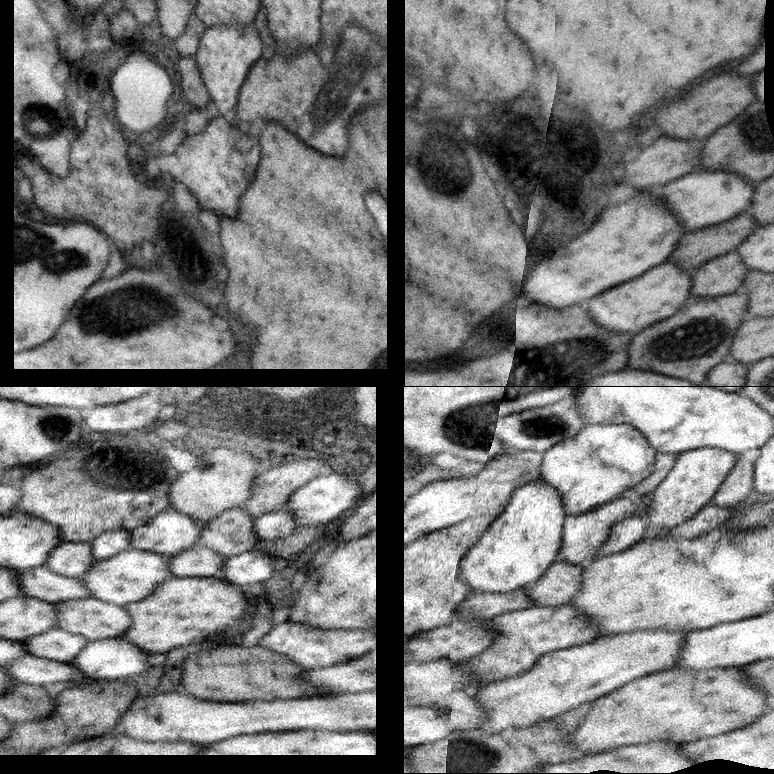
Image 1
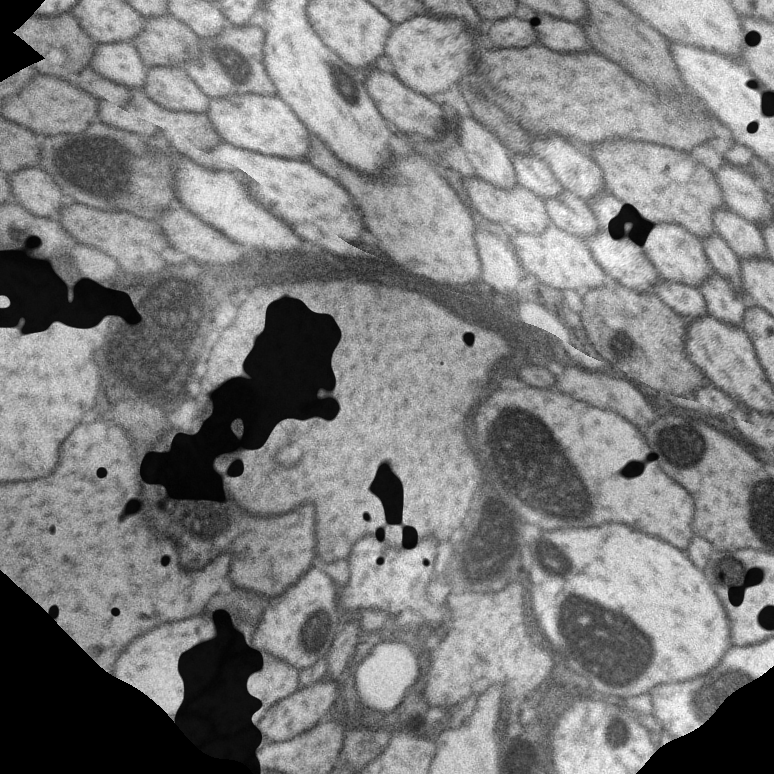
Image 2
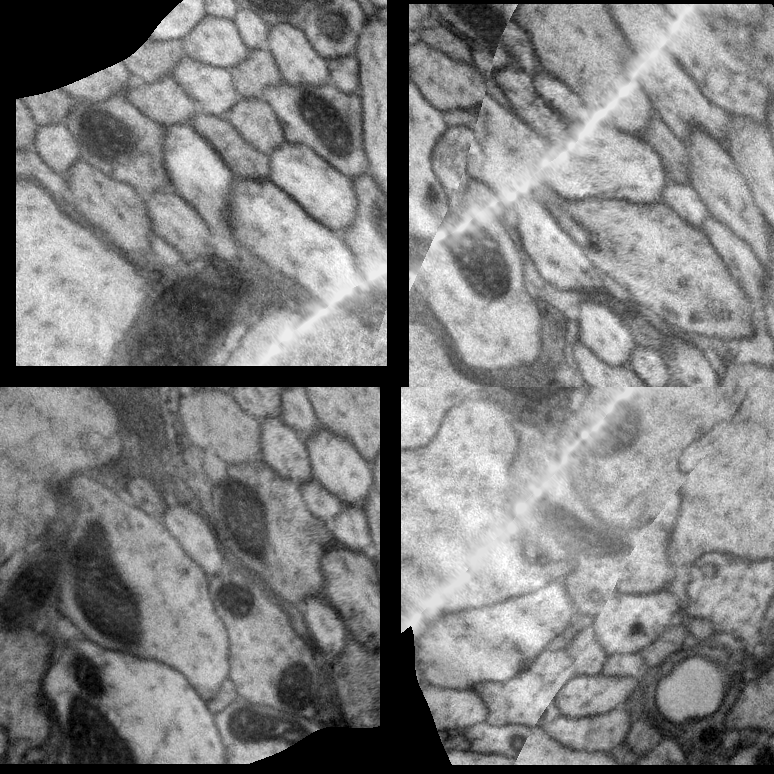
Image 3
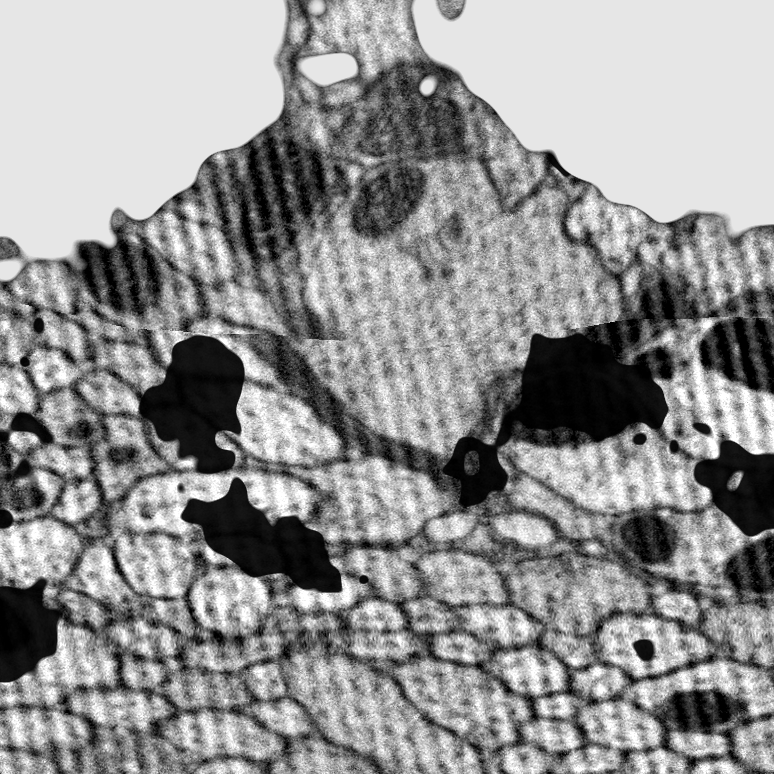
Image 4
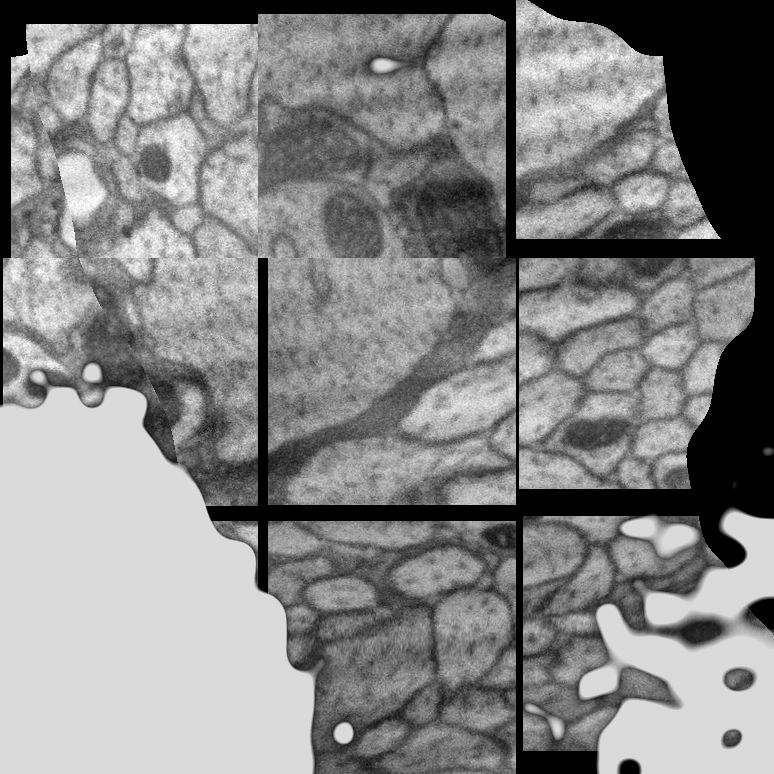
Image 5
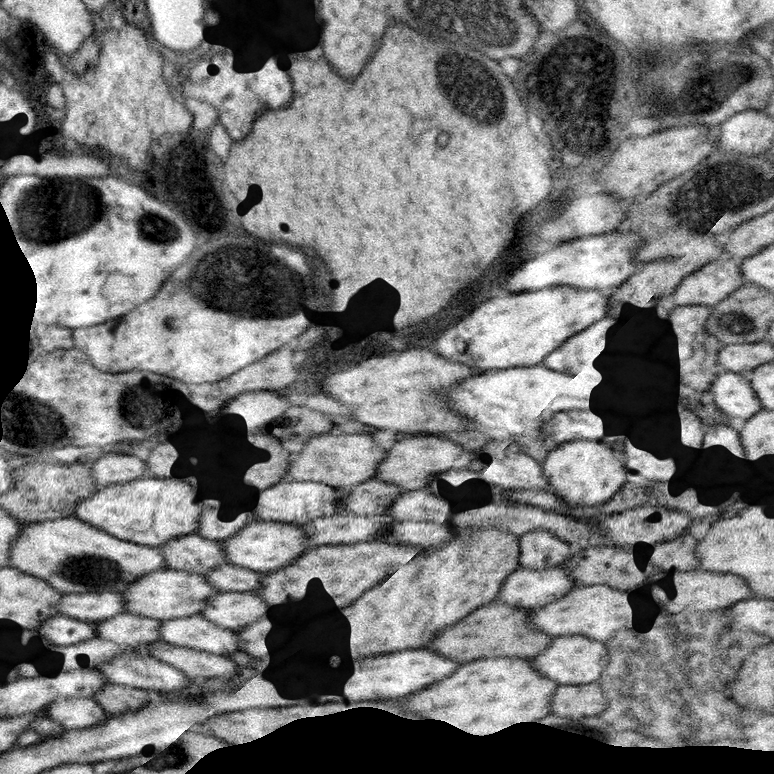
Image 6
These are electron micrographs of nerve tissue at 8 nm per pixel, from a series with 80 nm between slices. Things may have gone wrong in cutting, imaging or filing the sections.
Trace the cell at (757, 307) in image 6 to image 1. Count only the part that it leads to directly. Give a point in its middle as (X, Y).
(766, 299)

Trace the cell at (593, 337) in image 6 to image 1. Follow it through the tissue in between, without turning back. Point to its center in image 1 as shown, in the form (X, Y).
(627, 308)

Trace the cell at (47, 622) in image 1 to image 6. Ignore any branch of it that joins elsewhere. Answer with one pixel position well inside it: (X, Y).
(167, 594)

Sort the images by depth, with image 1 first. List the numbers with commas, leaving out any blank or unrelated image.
1, 3, 5, 2, 4, 6

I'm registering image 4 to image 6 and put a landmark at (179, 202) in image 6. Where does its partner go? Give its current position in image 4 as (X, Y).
(629, 334)

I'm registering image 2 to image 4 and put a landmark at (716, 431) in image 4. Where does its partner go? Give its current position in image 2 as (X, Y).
(636, 560)

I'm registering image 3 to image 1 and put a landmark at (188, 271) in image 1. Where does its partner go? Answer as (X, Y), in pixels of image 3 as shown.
(52, 571)

